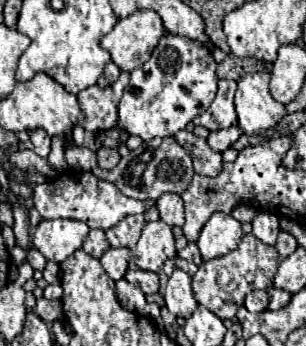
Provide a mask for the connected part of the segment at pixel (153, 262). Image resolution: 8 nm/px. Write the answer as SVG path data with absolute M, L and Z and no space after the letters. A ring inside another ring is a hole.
M162 221L146 223L134 249L134 263L144 271L160 271L164 261L176 253L172 229Z

